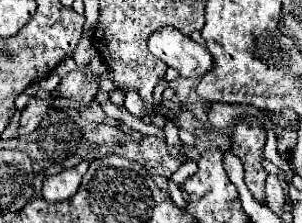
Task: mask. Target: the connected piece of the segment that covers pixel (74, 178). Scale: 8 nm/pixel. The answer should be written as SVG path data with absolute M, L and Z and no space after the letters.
M82 160L78 166L74 166L70 170L64 170L56 176L48 176L44 180L44 186L42 186L44 200L58 202L58 200L72 198L72 194L76 194L86 170L88 170L88 160Z

